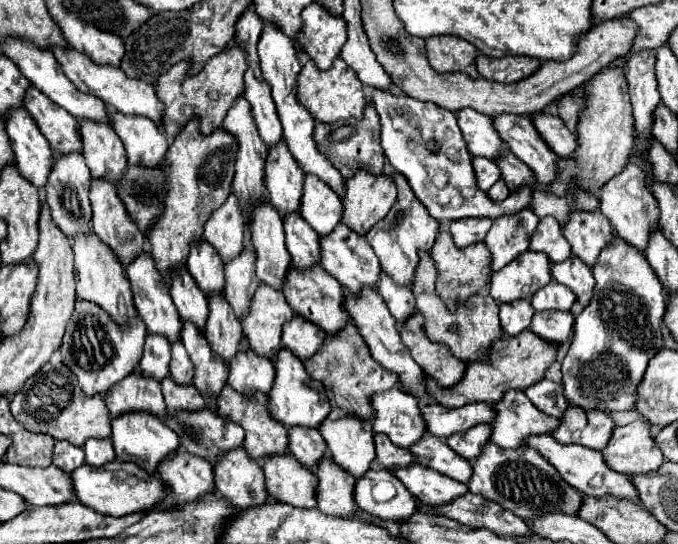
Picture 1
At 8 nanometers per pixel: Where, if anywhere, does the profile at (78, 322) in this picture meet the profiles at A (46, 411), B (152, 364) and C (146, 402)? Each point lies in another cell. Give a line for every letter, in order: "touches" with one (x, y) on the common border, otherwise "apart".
A: touches (78, 382)
B: touches (142, 350)
C: touches (120, 380)

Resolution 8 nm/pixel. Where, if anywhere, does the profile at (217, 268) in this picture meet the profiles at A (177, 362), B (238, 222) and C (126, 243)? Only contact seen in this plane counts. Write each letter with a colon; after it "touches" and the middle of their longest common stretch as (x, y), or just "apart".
A: apart
B: touches (214, 247)
C: apart

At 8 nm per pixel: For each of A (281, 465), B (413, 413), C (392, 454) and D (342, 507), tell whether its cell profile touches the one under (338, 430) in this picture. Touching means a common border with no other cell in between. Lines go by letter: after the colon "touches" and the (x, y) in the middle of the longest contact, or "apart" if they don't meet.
A: apart
B: touches (371, 426)
C: touches (374, 445)
D: touches (340, 466)

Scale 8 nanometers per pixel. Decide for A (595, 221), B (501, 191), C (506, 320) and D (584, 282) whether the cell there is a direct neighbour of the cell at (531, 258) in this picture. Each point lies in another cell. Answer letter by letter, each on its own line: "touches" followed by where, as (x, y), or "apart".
A: apart
B: apart
C: touches (515, 301)
D: touches (550, 272)

